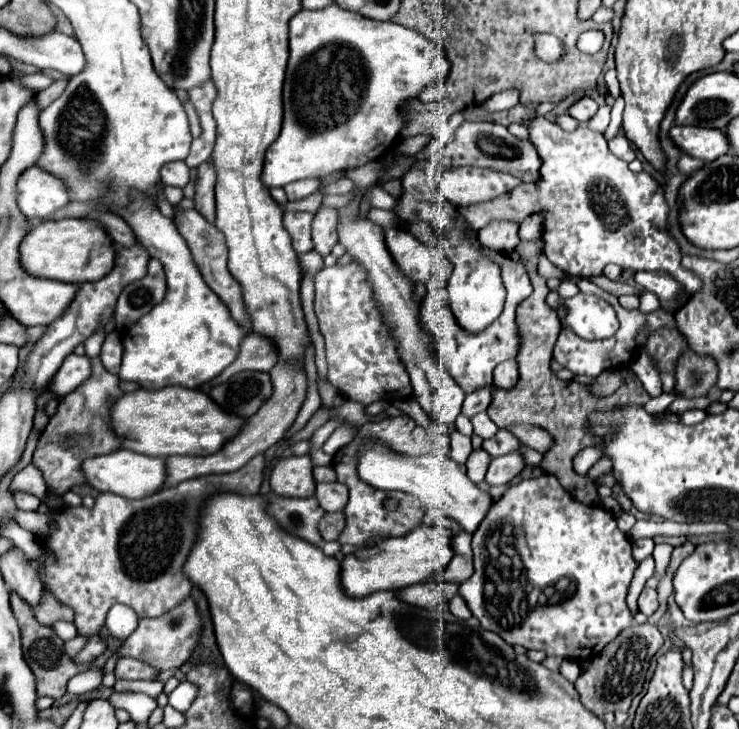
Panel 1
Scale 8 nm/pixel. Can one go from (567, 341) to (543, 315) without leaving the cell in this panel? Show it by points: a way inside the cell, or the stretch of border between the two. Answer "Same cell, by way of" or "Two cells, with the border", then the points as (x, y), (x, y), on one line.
Two cells, with the border (552, 357), (553, 347), (555, 346), (556, 340), (558, 339), (561, 330), (561, 325), (563, 323)

